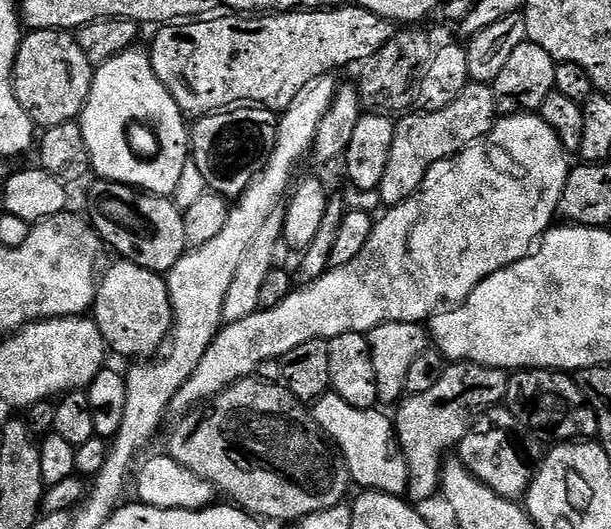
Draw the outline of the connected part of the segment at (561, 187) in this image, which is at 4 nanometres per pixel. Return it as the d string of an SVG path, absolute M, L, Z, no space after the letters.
M516 112L500 117L494 128L478 144L467 146L452 159L446 158L437 164L433 164L433 168L429 168L429 172L417 193L409 196L409 200L390 207L386 211L387 215L375 222L373 232L369 236L369 244L365 244L365 248L361 248L361 256L349 260L349 264L336 266L328 270L315 282L308 282L302 288L292 289L291 295L285 300L281 300L281 304L277 304L277 308L258 309L254 314L245 316L245 320L224 325L220 329L219 335L209 344L205 356L201 356L201 364L197 364L193 376L185 382L177 392L177 396L171 401L170 413L172 415L179 414L178 416L190 414L200 404L206 403L208 400L216 398L221 392L228 390L239 379L252 377L263 361L282 360L286 354L293 352L293 348L297 348L309 340L317 340L318 338L330 340L342 334L366 334L368 330L377 328L386 322L426 323L440 308L446 307L448 304L464 302L490 274L495 274L498 270L504 270L506 266L511 266L514 262L519 262L532 253L536 243L542 239L548 230L552 229L559 213L561 192L565 192L565 180L573 169L573 162L570 162L567 158L570 158L569 152L561 144L557 132L553 132L553 128L549 128L549 124L545 124L545 120L538 113Z

